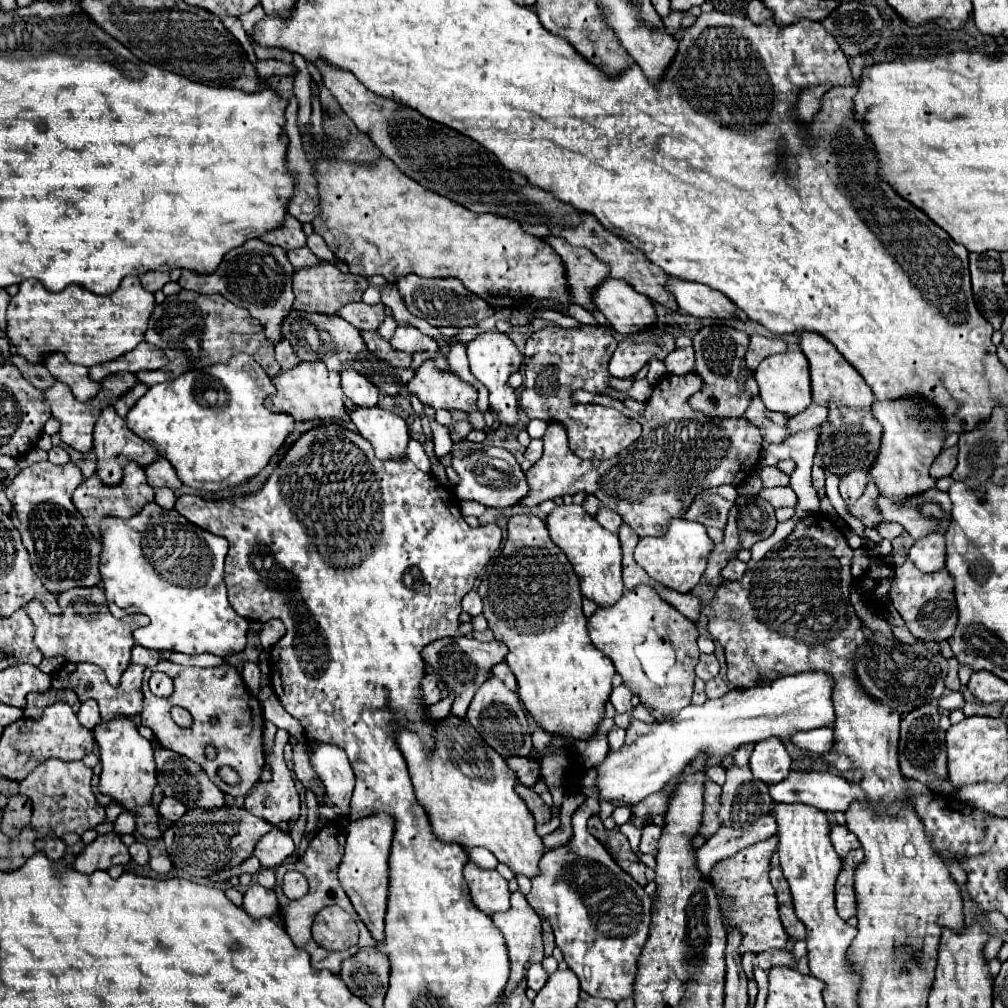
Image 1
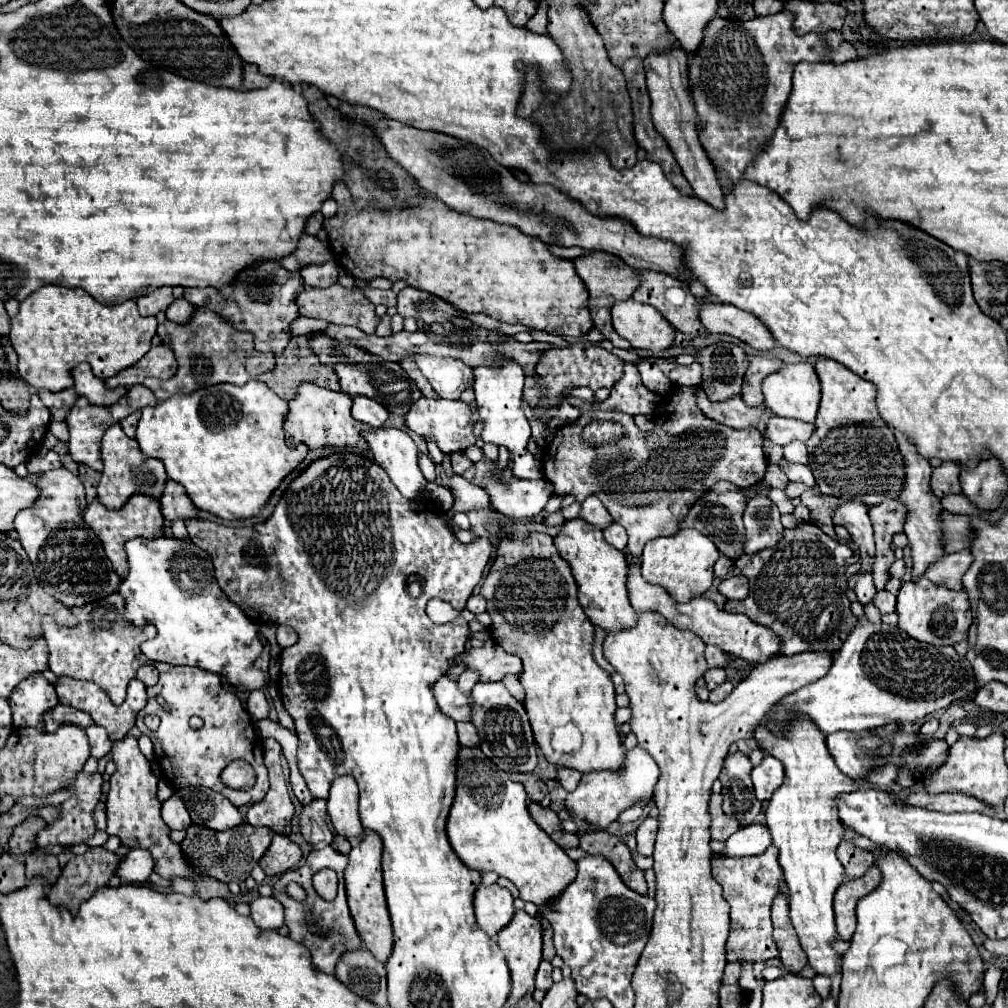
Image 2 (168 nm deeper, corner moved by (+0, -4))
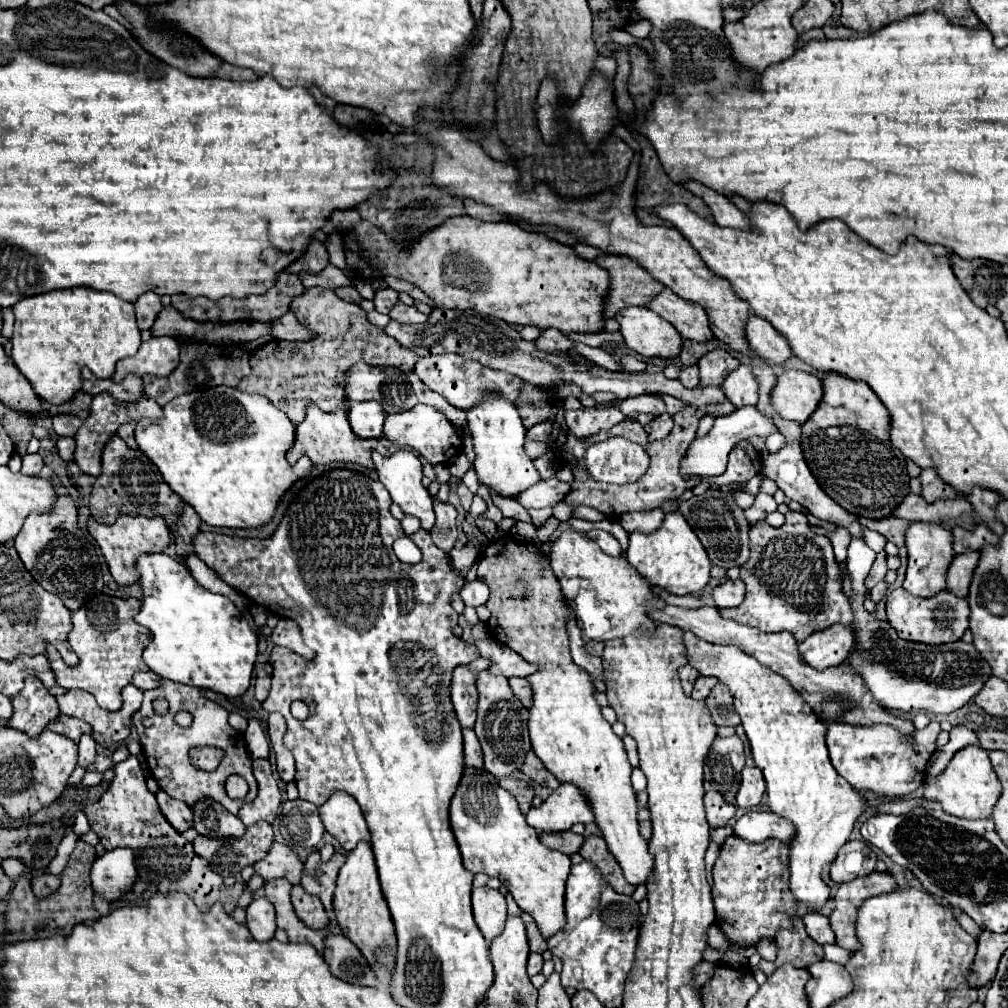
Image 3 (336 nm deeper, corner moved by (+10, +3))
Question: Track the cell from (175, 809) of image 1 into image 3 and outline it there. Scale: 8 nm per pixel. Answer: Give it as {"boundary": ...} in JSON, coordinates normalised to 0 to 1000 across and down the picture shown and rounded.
{"boundary":[[[161,784],[155,786],[155,792],[157,792],[157,798],[159,798],[161,808],[165,810],[165,813],[167,813],[177,825],[183,825],[183,823],[190,821],[188,813],[192,812],[192,808],[190,808],[190,802],[188,802],[188,800],[185,800],[185,798],[179,796],[179,794],[169,792],[169,790],[167,790],[165,786],[161,786]]]}

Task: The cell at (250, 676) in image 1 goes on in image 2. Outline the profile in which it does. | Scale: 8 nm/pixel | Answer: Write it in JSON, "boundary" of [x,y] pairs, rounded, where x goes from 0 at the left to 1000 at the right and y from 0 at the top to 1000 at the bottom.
{"boundary":[[[258,684],[248,686],[248,691],[246,691],[244,701],[246,701],[246,707],[248,707],[254,715],[266,711],[266,693],[264,693],[264,689],[262,689]]]}

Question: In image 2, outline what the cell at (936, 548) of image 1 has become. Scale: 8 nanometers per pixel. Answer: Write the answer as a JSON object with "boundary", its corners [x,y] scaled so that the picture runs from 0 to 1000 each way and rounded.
{"boundary":[[[960,545],[942,549],[942,551],[935,551],[929,559],[925,559],[919,564],[917,572],[929,580],[950,586],[950,584],[954,584],[954,570],[962,563],[962,559],[964,559],[964,549]]]}

